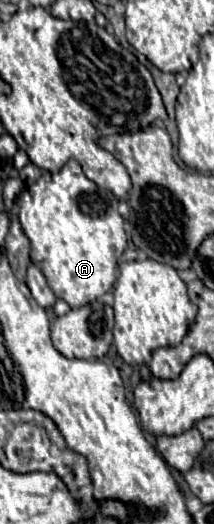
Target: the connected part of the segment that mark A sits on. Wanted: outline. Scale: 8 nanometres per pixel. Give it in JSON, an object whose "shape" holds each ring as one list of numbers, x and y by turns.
{"shape":[[69,160,57,174,45,172,33,186,25,188,17,196,17,204,21,228,31,242,31,262,41,268,53,294,71,308,95,302,99,296,101,302,113,307,113,284,119,277,119,264,133,260,143,262,139,254,144,254,123,230,123,218,117,212,119,200,109,190,99,190,99,186,83,174,77,160]]}

